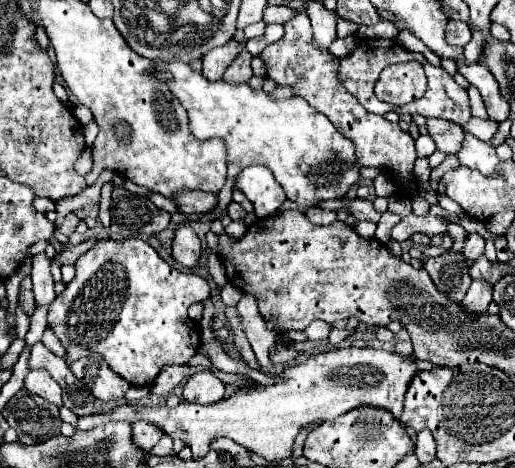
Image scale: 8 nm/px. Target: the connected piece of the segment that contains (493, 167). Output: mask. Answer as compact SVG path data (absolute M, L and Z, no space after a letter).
M471 134L465 136L463 148L457 152L463 166L469 166L471 170L479 170L485 176L495 176L499 168L499 158L495 154L495 148L489 142L483 142Z

